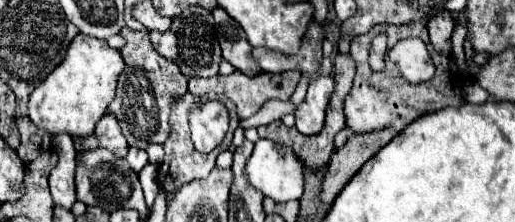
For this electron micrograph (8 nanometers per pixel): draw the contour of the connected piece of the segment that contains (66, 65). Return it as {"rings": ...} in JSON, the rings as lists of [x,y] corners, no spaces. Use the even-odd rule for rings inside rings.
{"rings":[[[79,33],[79,37],[71,41],[65,59],[31,93],[29,97],[31,121],[37,127],[49,131],[51,135],[67,133],[71,137],[89,137],[95,129],[95,123],[107,113],[107,107],[115,97],[117,79],[123,67],[125,63],[121,53],[109,47],[107,41]]]}

